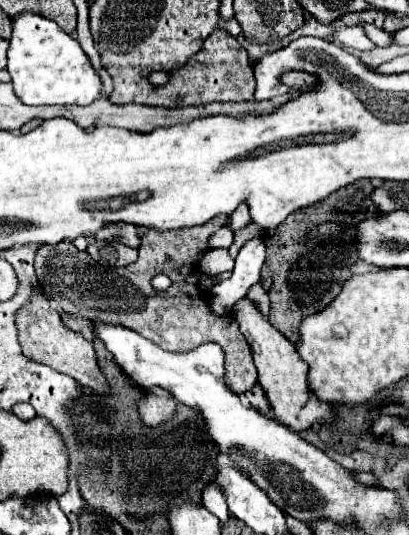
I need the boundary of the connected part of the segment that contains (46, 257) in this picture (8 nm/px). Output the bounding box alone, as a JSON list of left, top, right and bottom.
[34,215,258,395]

